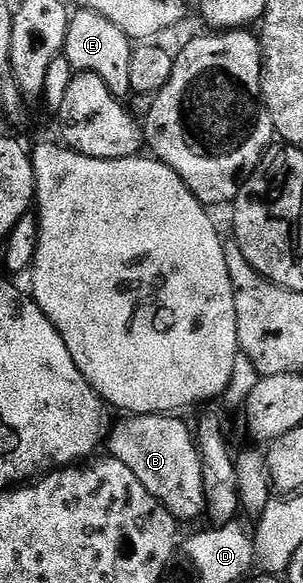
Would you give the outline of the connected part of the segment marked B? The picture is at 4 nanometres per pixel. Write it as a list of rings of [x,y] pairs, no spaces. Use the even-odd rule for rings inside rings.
[[[171,413],[165,415],[131,415],[120,419],[123,420],[120,423],[118,420],[109,433],[109,443],[111,439],[110,454],[125,465],[129,465],[129,469],[133,469],[137,481],[141,481],[141,485],[145,485],[145,489],[149,489],[149,493],[153,493],[153,497],[160,499],[165,505],[165,509],[171,511],[171,516],[176,521],[195,519],[199,514],[203,515],[206,499],[202,489],[201,457],[198,455],[196,436],[193,434],[192,428],[187,428],[179,420],[179,417]]]

